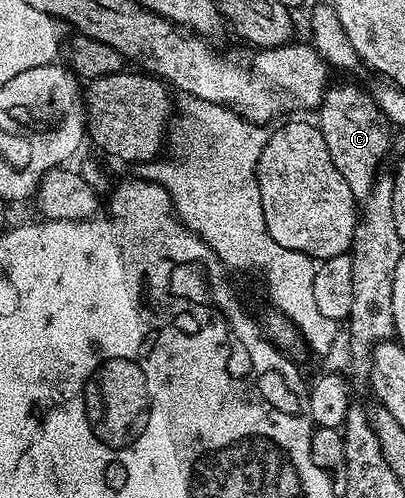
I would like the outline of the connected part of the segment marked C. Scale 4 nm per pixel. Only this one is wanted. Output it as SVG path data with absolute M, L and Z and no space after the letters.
M333 85L320 103L318 113L318 125L326 140L326 148L330 148L334 168L342 172L342 180L346 180L355 198L368 198L382 170L380 161L388 154L388 118L376 105L375 97L371 93L363 94L356 86Z

